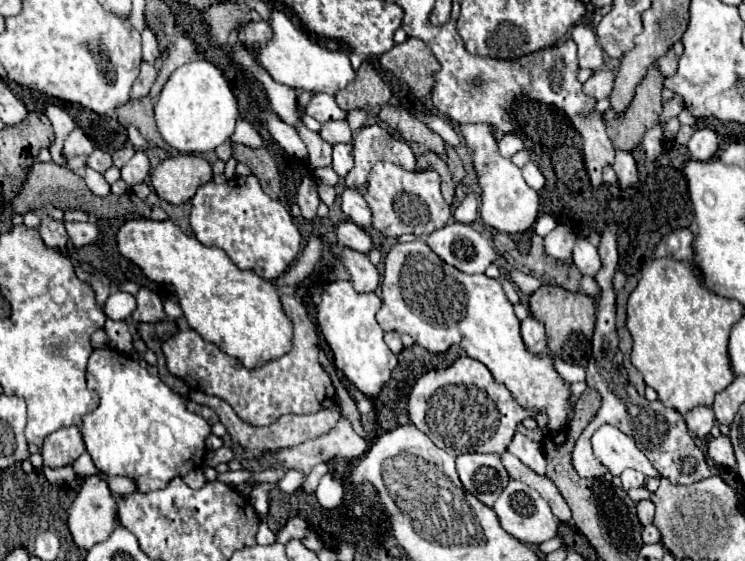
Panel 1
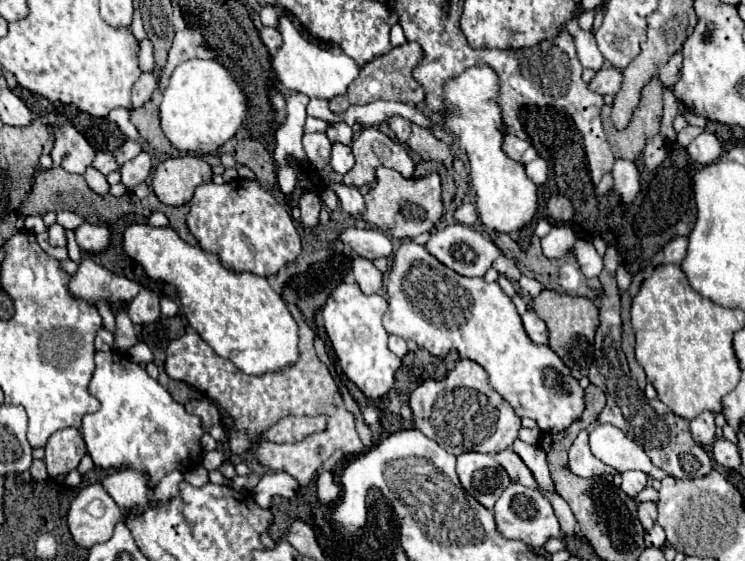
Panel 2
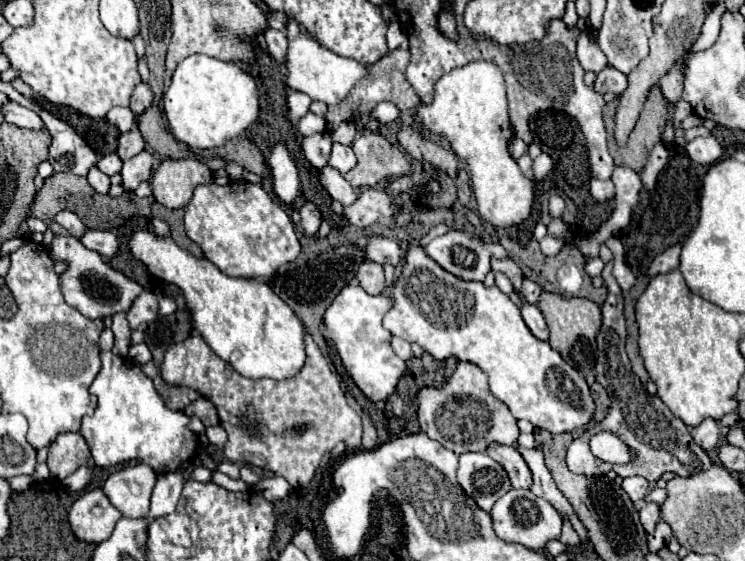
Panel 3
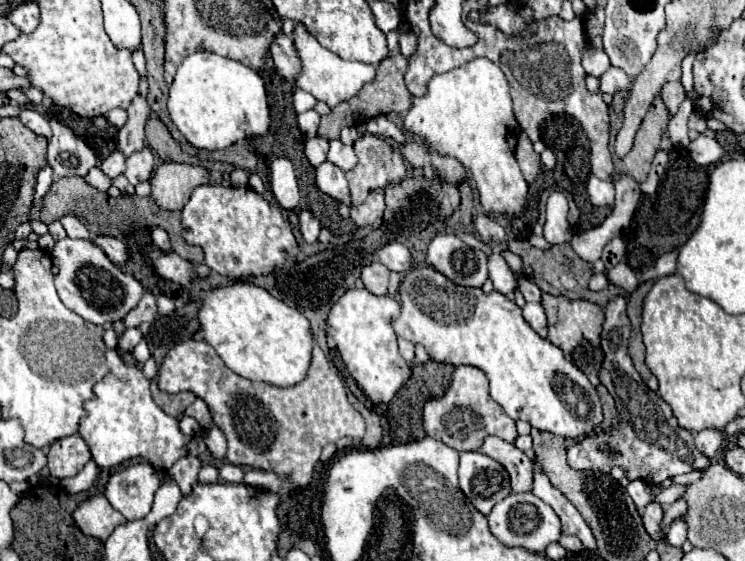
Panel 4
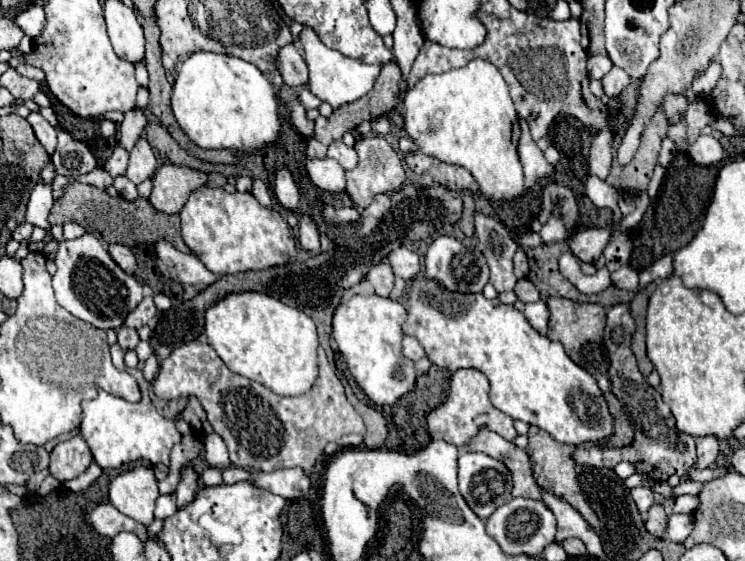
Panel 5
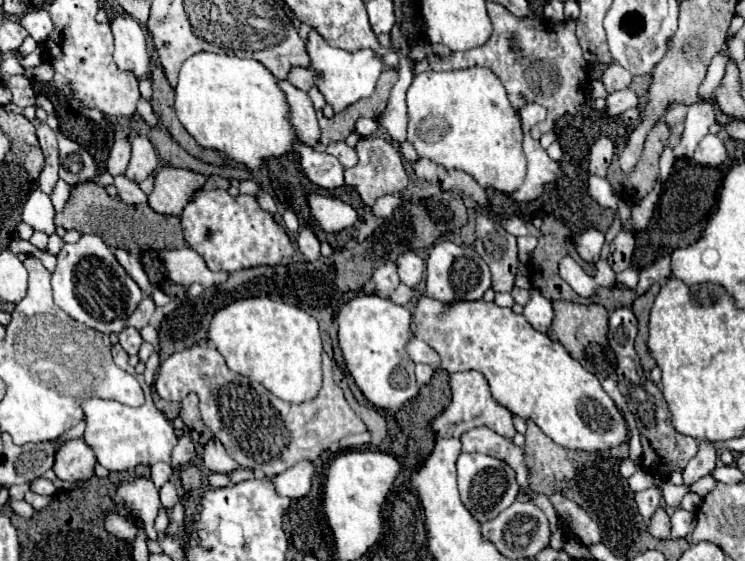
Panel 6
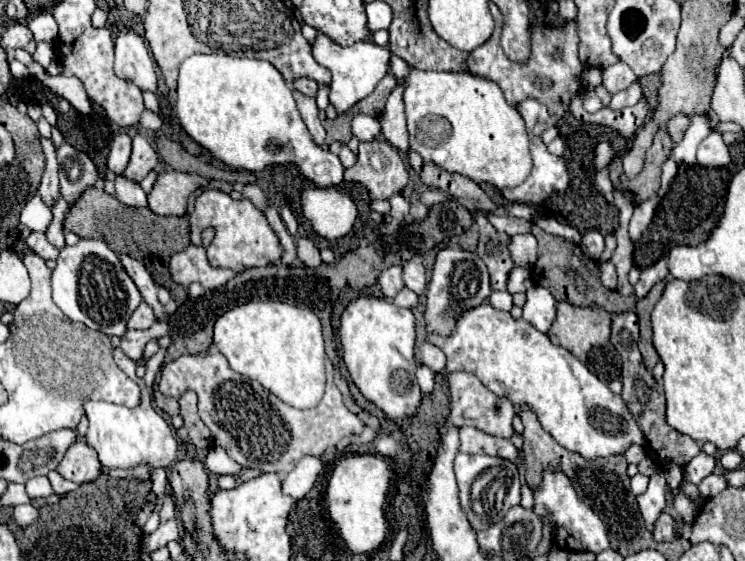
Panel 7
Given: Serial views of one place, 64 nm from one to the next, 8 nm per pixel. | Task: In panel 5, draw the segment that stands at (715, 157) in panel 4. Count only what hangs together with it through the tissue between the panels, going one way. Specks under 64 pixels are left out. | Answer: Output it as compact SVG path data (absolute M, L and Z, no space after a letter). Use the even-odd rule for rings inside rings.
M700 136L690 148L690 156L694 158L696 164L710 166L710 164L722 162L724 148L720 146L720 142L714 136Z

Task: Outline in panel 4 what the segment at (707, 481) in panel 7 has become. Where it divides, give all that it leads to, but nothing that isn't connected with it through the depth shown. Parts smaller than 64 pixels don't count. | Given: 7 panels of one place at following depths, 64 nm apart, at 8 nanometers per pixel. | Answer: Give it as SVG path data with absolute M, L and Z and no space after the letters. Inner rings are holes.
M672 484L670 488L658 490L654 500L658 500L660 504L672 504L672 502L676 502L684 492L686 492L686 486L682 486L682 484Z

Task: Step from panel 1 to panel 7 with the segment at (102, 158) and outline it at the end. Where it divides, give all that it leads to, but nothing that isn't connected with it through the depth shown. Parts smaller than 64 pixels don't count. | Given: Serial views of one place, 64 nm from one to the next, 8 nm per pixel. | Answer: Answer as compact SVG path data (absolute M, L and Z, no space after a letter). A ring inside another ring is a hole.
M116 134L109 147L108 168L116 174L122 174L126 170L128 160L130 160L132 138L128 134Z

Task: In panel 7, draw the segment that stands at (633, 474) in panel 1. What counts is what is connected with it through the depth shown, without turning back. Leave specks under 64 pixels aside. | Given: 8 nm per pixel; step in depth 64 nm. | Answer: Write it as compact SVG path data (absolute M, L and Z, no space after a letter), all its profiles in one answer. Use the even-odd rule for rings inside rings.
M656 470L650 476L650 486L644 494L638 496L638 506L644 516L644 522L648 524L648 530L654 528L654 522L658 520L660 512L666 510L668 504L668 484L662 470Z

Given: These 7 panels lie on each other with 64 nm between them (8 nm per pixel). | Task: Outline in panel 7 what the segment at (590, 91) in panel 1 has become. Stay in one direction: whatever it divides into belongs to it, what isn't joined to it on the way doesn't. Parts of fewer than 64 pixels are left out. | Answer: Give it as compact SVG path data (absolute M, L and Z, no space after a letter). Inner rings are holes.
M616 62L616 64L612 64L612 66L608 66L608 68L602 70L602 86L610 94L626 90L632 82L636 82L636 76L628 68L628 64L624 64L624 62Z

